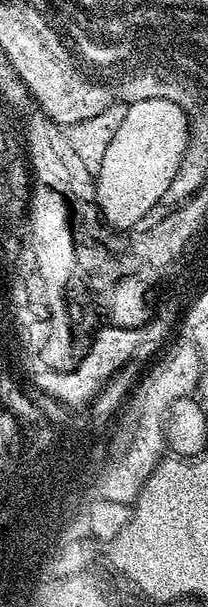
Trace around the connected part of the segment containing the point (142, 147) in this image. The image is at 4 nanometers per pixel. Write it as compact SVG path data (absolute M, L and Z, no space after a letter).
M157 97L133 101L124 111L115 134L102 146L105 151L103 215L106 224L115 231L134 230L134 225L145 220L147 212L149 215L163 199L169 183L173 183L173 175L181 167L191 135L187 113L176 102Z

